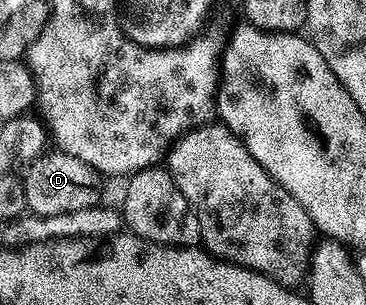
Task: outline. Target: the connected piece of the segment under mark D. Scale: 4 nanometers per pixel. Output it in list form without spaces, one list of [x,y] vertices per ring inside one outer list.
[[[53,150],[53,155],[41,153],[27,164],[28,172],[23,172],[26,208],[32,215],[61,215],[74,213],[74,209],[90,209],[101,206],[100,182],[102,176],[86,161],[65,155],[63,151]]]

